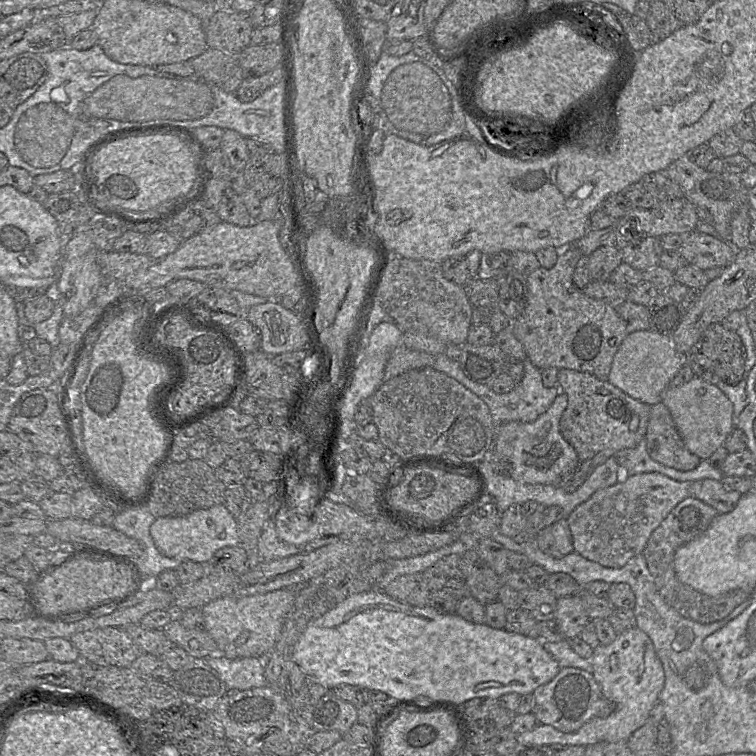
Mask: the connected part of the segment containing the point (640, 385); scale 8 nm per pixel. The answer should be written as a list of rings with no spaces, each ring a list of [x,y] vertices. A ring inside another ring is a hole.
[[[651,330],[627,334],[616,352],[608,382],[631,398],[649,406],[661,402],[671,380],[687,364],[687,356],[674,347],[672,337],[663,336]]]

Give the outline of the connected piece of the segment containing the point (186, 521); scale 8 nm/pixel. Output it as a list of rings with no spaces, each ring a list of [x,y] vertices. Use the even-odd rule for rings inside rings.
[[[223,503],[208,509],[199,509],[183,516],[156,518],[151,525],[150,534],[163,555],[195,561],[204,565],[218,550],[228,546],[240,545],[236,517],[230,513]]]

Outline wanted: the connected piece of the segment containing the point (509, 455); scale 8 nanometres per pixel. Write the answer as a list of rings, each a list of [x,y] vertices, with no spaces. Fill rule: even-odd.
[[[560,393],[549,409],[532,422],[505,422],[495,426],[492,454],[511,464],[511,477],[522,483],[557,484],[559,477],[575,470],[579,459],[573,447],[559,431],[559,421],[567,406],[567,396]]]

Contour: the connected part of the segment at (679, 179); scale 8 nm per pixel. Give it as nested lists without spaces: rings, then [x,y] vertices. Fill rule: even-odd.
[[[689,152],[671,163],[665,173],[670,180],[681,186],[684,197],[697,208],[705,208],[711,213],[717,236],[730,243],[732,218],[740,208],[748,205],[748,189],[740,176],[729,172],[711,172],[701,168],[691,161]]]

